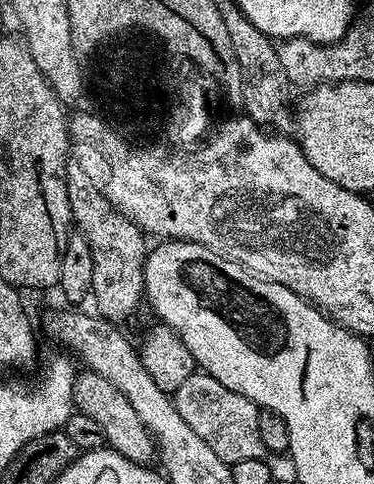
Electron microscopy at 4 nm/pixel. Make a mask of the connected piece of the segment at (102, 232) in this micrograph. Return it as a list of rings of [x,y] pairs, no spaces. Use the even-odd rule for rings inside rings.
[[[77,161],[67,165],[67,192],[74,230],[89,241],[89,253],[93,253],[93,281],[90,298],[95,299],[94,310],[108,323],[123,325],[144,300],[143,263],[149,250],[143,230],[135,222],[118,211],[89,181],[85,169]]]

